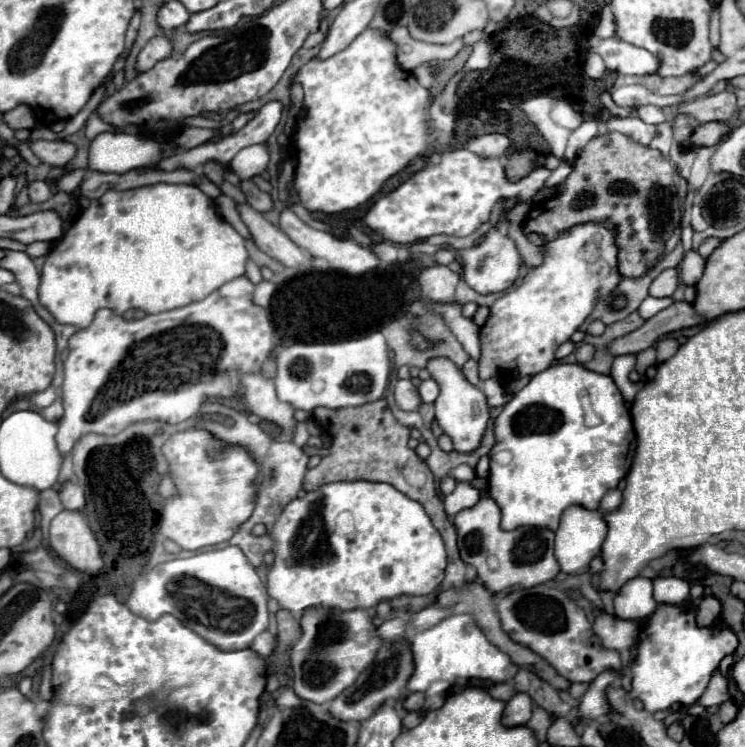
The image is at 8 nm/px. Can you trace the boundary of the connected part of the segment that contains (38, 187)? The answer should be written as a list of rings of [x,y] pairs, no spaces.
[[[33,181],[27,185],[29,189],[29,199],[33,203],[45,203],[53,195],[53,187],[49,181]]]

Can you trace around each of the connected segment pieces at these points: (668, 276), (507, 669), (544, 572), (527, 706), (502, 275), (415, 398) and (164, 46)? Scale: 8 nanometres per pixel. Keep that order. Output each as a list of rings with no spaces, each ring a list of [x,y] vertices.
[[[665,269],[649,287],[649,295],[653,297],[671,297],[679,285],[677,269]]]
[[[455,613],[427,631],[419,631],[411,647],[415,661],[415,671],[407,683],[411,693],[425,693],[433,681],[447,681],[449,685],[457,683],[459,679],[483,679],[501,683],[509,681],[517,673],[517,665],[513,665],[509,655],[485,639],[485,633],[477,627],[469,613]]]
[[[489,497],[481,499],[475,507],[457,513],[453,523],[459,535],[457,545],[461,551],[461,559],[477,569],[479,579],[493,593],[499,593],[515,585],[535,587],[555,579],[559,573],[559,563],[553,555],[555,533],[551,529],[539,529],[539,527],[519,527],[515,531],[503,531],[501,509]]]
[[[517,693],[517,695],[511,697],[511,701],[507,701],[501,723],[503,723],[505,727],[525,725],[525,723],[529,721],[529,717],[531,717],[531,709],[533,709],[531,697],[525,695],[525,693]]]
[[[491,229],[479,245],[461,251],[461,261],[463,261],[463,279],[469,287],[473,287],[479,293],[497,293],[511,287],[513,281],[517,279],[521,255],[515,243],[501,229]]]
[[[399,379],[395,385],[395,401],[403,411],[417,411],[421,407],[421,397],[417,387],[409,379]]]
[[[153,37],[137,57],[137,69],[147,71],[157,61],[171,57],[171,43],[167,37]]]

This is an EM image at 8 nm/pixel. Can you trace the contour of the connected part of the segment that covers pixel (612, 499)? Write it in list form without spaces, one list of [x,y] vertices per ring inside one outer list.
[[[613,489],[613,491],[609,491],[609,493],[601,499],[599,509],[601,509],[603,513],[609,513],[609,511],[615,511],[619,505],[621,505],[621,491],[619,491],[619,489]]]

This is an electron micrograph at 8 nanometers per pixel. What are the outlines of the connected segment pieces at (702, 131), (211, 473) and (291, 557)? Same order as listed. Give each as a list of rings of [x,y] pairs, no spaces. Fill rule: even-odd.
[[[717,121],[705,123],[705,125],[701,125],[701,127],[693,133],[691,141],[693,141],[695,145],[715,145],[727,131],[729,131],[729,127],[727,127],[725,123],[717,123]]]
[[[191,427],[171,435],[161,447],[161,453],[169,463],[177,493],[165,501],[159,531],[187,551],[229,541],[253,515],[259,495],[257,479],[263,475],[263,469],[249,449],[229,445],[207,429]]]
[[[335,481],[335,483],[325,483],[315,491],[309,491],[305,497],[297,497],[293,499],[289,505],[285,505],[283,513],[279,515],[279,519],[275,521],[273,529],[271,529],[271,539],[273,539],[273,553],[275,553],[275,561],[267,573],[267,593],[271,599],[277,599],[279,607],[289,611],[293,615],[293,619],[297,621],[297,629],[301,633],[299,627],[299,619],[303,615],[303,611],[307,607],[315,607],[315,609],[371,609],[377,607],[383,599],[389,601],[393,597],[399,595],[429,595],[433,593],[439,583],[443,581],[443,571],[447,565],[447,557],[445,557],[445,545],[443,539],[439,535],[439,531],[433,527],[429,515],[425,513],[425,509],[421,507],[421,503],[409,499],[405,493],[397,491],[393,485],[389,483],[375,483],[375,481]]]

